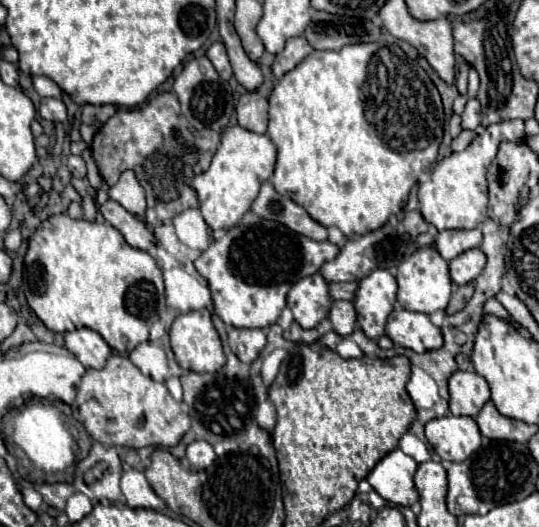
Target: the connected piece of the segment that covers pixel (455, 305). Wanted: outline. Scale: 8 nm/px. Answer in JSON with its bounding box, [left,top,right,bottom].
[447,284,473,314]

